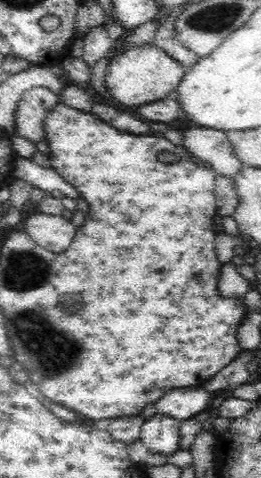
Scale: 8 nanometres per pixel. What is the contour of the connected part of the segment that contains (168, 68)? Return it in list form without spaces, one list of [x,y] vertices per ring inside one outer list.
[[[152,43],[125,48],[115,54],[107,64],[104,84],[111,97],[121,105],[133,109],[144,103],[172,96],[186,73],[181,62],[173,60],[169,54],[165,53],[165,50]]]

